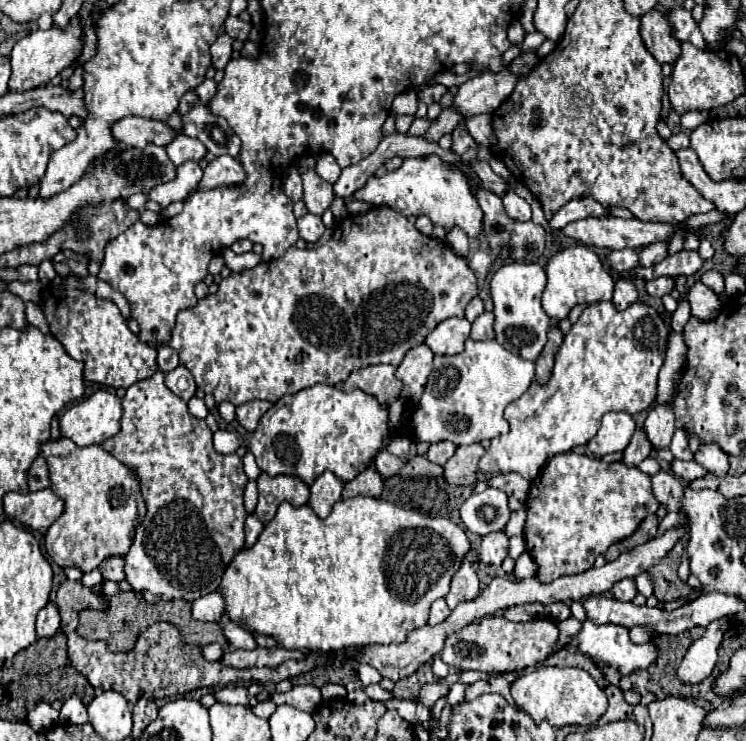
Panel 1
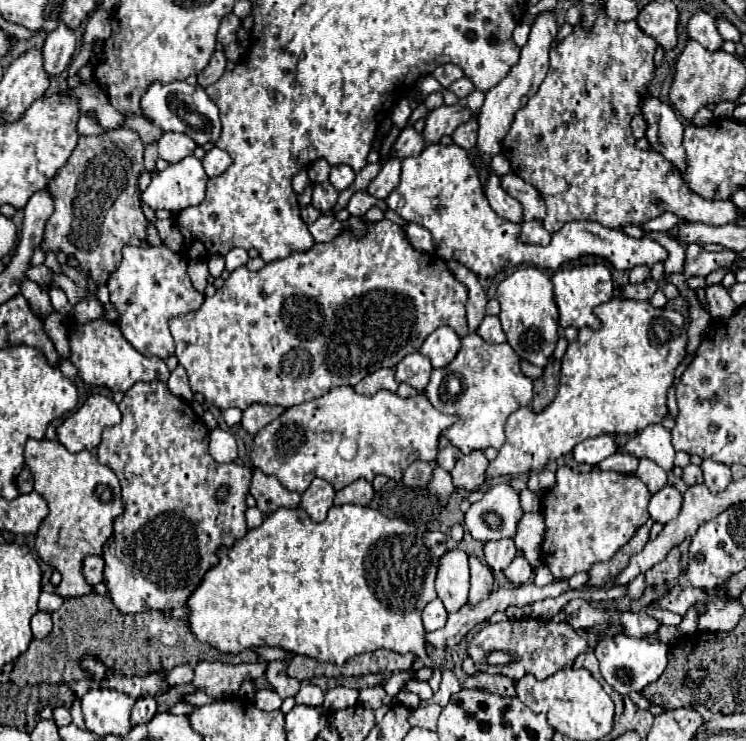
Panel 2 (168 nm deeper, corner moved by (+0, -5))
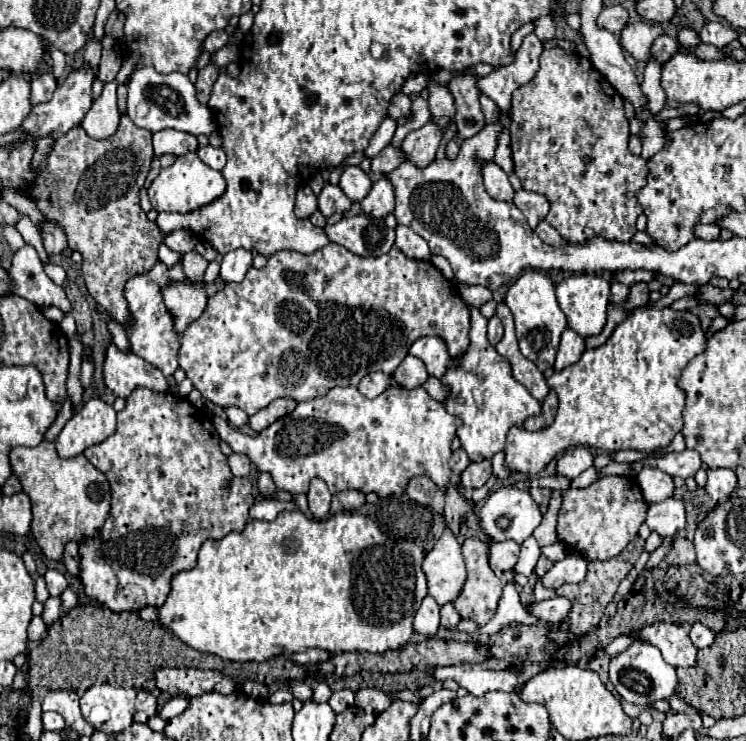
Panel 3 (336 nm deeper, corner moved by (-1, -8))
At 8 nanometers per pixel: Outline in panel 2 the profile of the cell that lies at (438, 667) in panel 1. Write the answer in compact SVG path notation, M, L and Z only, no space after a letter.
M333 506L329 516L319 524L313 524L303 508L279 508L269 514L259 528L249 530L245 538L237 540L233 548L219 550L219 564L205 574L201 586L187 600L191 610L189 628L197 640L221 652L239 652L267 644L291 654L335 664L343 664L355 654L373 652L377 648L399 654L411 652L423 666L431 666L443 674L441 686L431 702L447 706L449 698L457 694L461 686L451 670L435 664L423 644L425 630L439 630L447 622L447 610L435 594L435 574L447 550L447 536L441 530L419 532L409 522L399 518L391 520L369 506Z

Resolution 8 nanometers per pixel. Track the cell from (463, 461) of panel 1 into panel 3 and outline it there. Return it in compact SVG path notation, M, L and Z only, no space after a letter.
M490 461L470 463L460 477L462 477L464 489L478 489L492 477L492 465L490 465Z

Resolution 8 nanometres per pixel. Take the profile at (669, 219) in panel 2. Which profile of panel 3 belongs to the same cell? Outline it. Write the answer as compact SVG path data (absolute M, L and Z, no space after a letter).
M696 225L694 227L694 235L704 239L704 241L718 239L720 237L720 227L716 227L716 225Z

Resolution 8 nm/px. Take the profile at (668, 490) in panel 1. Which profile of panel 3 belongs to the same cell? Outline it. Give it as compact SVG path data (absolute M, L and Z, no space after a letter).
M670 497L662 503L650 505L650 511L646 515L646 525L656 531L660 537L676 535L686 527L686 511L684 503L676 497Z

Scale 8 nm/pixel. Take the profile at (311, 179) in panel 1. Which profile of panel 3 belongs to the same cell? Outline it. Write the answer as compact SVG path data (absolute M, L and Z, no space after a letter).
M324 185L322 193L318 195L318 209L324 217L330 217L332 213L346 213L350 211L352 201L344 195L344 191L338 185Z

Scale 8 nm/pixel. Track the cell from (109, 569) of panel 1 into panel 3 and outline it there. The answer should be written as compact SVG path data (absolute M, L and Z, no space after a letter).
M68 541L68 545L64 545L64 565L66 569L72 573L72 575L78 575L78 563L80 563L80 557L78 557L78 543L76 541Z

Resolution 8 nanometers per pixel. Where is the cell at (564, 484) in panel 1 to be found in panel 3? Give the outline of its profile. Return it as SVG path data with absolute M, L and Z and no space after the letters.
M602 477L586 489L562 491L562 509L558 515L558 535L568 547L582 553L588 561L606 561L616 557L636 535L646 517L646 501L640 487L630 477Z

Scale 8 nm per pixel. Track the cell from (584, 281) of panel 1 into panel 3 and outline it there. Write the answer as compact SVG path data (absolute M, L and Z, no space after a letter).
M572 275L556 287L568 327L582 337L598 335L606 325L610 283L598 275Z

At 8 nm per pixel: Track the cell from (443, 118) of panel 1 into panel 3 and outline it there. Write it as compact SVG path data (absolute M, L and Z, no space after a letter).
M392 145L384 147L376 157L372 157L372 171L374 173L390 173L392 169L396 169L400 163L404 161L404 153Z

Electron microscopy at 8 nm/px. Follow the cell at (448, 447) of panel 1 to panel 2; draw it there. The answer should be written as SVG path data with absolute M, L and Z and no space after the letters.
M447 446L447 448L441 448L441 450L439 450L439 454L437 454L437 458L435 458L435 464L441 466L443 470L451 472L453 466L455 466L455 462L457 462L461 456L463 456L463 452L461 452L459 448Z

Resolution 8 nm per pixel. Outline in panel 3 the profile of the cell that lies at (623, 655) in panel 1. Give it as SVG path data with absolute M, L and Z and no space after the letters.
M632 643L624 653L612 659L610 663L610 681L614 683L616 691L630 703L650 707L658 699L668 699L676 693L678 689L678 675L672 665L668 665L662 659L660 649L654 645L644 645L644 643Z

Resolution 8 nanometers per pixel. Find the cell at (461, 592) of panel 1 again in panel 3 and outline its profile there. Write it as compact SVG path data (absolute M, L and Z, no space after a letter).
M448 527L432 551L424 555L422 569L428 581L428 595L434 597L438 605L450 603L458 597L466 581L466 567L460 553L460 541Z

